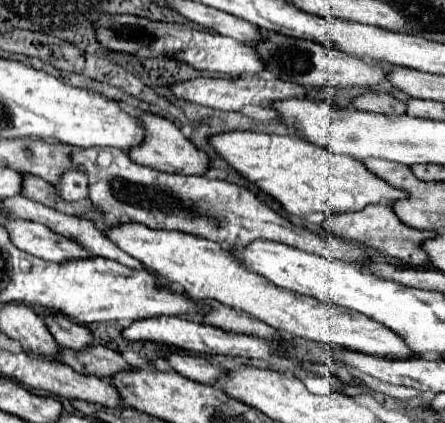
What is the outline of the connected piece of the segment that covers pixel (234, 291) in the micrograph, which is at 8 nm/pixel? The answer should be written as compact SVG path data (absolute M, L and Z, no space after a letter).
M137 222L115 224L103 230L103 234L123 252L131 254L133 258L141 260L149 270L163 276L169 284L183 288L191 298L213 298L225 306L239 308L289 336L305 338L309 342L327 346L339 344L353 352L363 352L389 360L413 356L409 346L403 344L401 336L397 336L377 320L371 320L361 312L351 312L343 306L323 304L321 300L311 300L311 296L299 296L299 292L283 290L271 284L271 280L263 280L263 276L255 276L253 272L239 268L239 264L235 264L235 260L227 256L225 246L207 238L185 234L179 230L153 230Z

